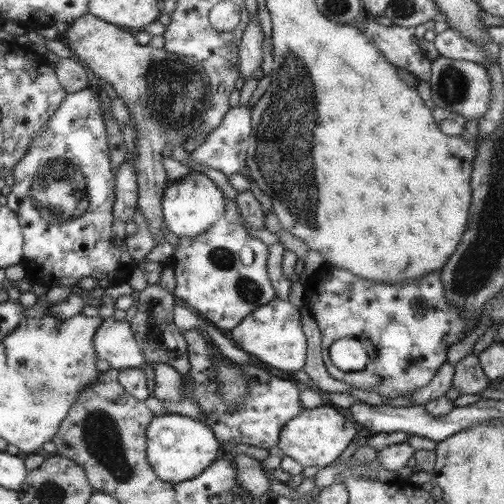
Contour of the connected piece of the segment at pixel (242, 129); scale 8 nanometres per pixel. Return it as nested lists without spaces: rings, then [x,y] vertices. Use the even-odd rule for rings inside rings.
[[[235,104],[222,116],[222,121],[210,133],[207,133],[204,141],[189,153],[189,160],[203,164],[207,168],[219,170],[225,175],[238,173],[238,168],[246,164],[249,133],[250,108]]]

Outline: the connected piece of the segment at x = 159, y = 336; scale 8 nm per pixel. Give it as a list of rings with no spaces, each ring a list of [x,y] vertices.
[[[156,283],[147,285],[143,290],[136,292],[134,298],[137,303],[135,315],[130,321],[131,330],[139,350],[142,350],[145,362],[149,364],[160,362],[174,367],[179,374],[186,373],[189,370],[186,342],[182,337],[182,331],[173,324],[171,318],[175,302],[173,294],[167,293]]]

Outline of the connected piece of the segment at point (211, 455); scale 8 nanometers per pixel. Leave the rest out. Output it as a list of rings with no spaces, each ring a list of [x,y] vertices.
[[[177,413],[155,416],[146,426],[146,438],[147,463],[159,479],[171,485],[198,477],[215,461],[219,452],[218,439],[215,439],[215,434],[209,426]]]

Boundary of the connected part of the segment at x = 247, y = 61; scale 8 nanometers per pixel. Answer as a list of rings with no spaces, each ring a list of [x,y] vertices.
[[[257,17],[251,18],[243,30],[242,38],[237,43],[238,74],[242,74],[244,81],[258,77],[261,66],[261,44],[263,32]]]

